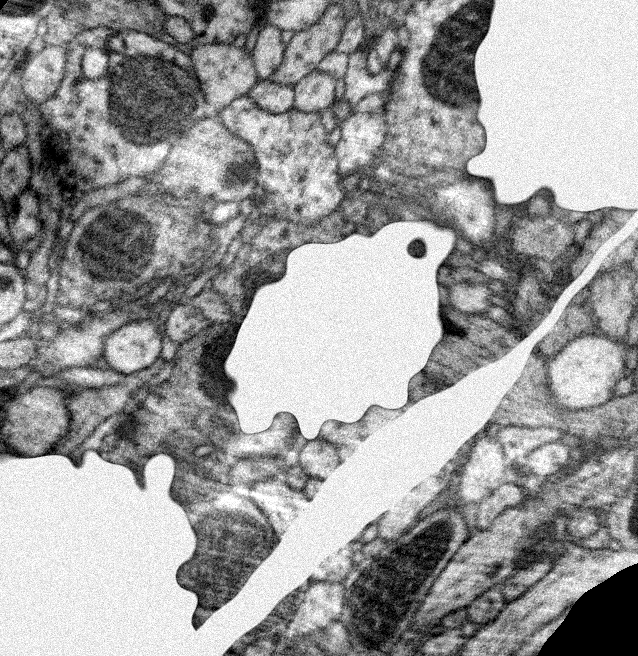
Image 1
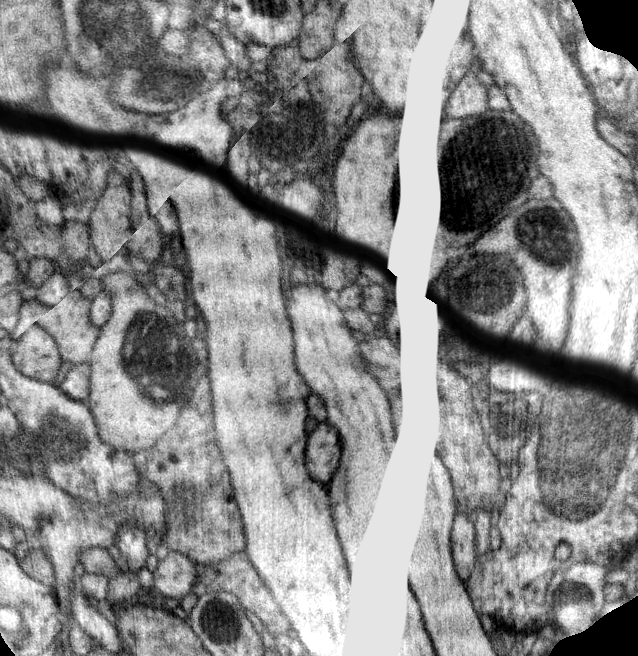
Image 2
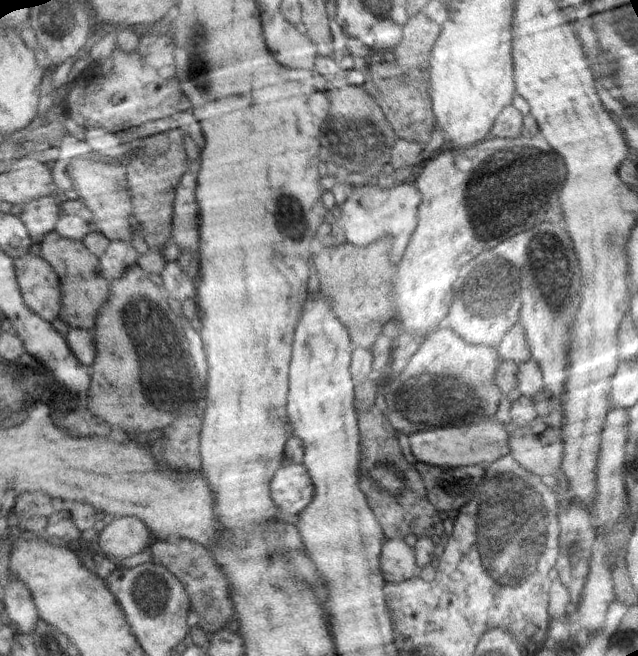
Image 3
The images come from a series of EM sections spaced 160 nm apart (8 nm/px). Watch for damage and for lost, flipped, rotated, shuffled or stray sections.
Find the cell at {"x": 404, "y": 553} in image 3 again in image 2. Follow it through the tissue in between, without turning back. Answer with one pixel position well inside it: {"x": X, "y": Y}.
{"x": 463, "y": 533}

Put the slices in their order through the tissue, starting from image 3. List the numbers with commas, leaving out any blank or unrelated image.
3, 2, 1

